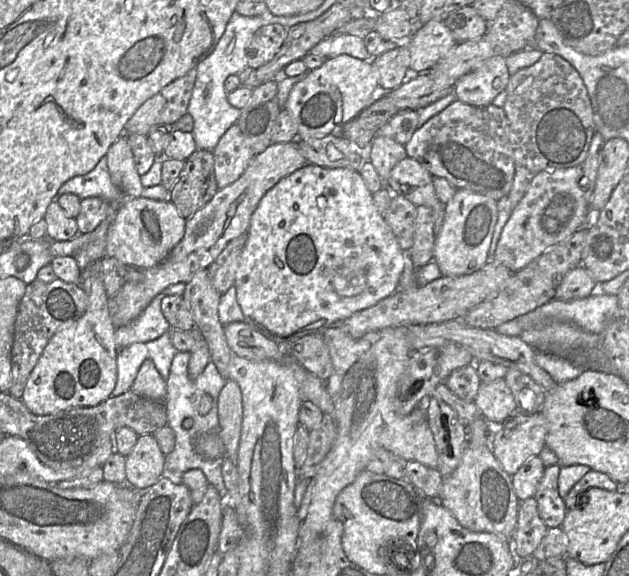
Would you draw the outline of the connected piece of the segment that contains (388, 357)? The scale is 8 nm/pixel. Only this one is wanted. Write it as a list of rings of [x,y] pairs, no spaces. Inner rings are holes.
[[[338,324],[319,331],[329,348],[333,365],[325,383],[335,407],[338,433],[316,475],[310,479],[298,508],[298,547],[299,543],[320,539],[327,523],[334,517],[337,496],[366,469],[377,449],[383,448],[401,461],[437,468],[438,455],[425,412],[417,407],[409,415],[402,416],[396,414],[393,407],[398,382],[413,352],[408,329],[408,326],[387,327],[359,339],[352,338]]]

